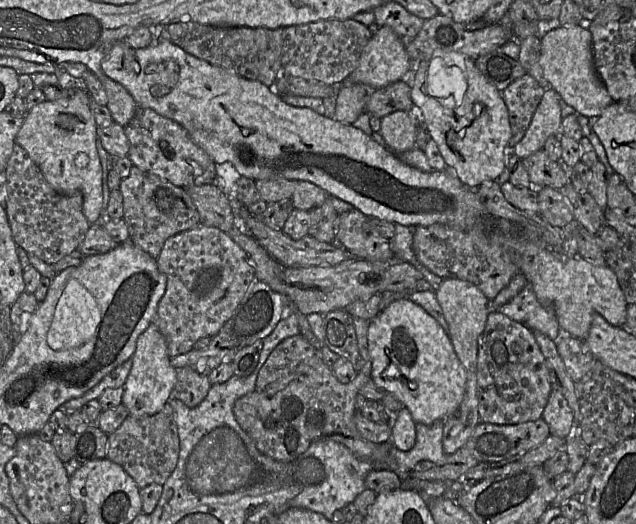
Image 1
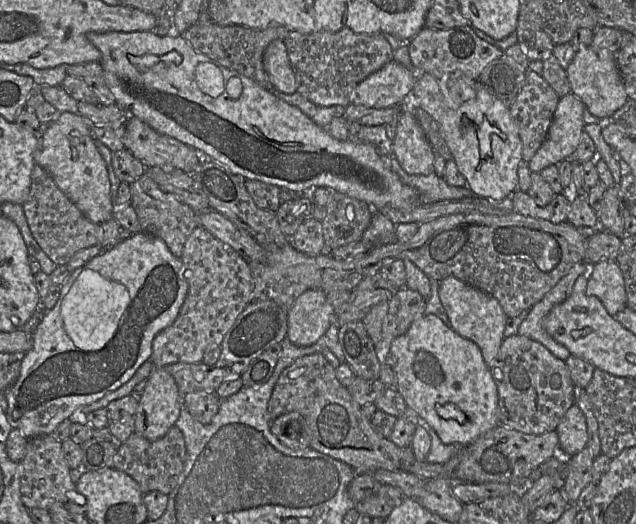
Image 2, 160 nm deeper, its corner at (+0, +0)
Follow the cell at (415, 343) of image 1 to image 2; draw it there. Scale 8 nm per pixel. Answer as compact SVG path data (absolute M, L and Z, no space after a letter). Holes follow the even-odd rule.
M424 314L391 344L396 390L443 443L466 446L496 427L498 393L481 350L434 314Z

